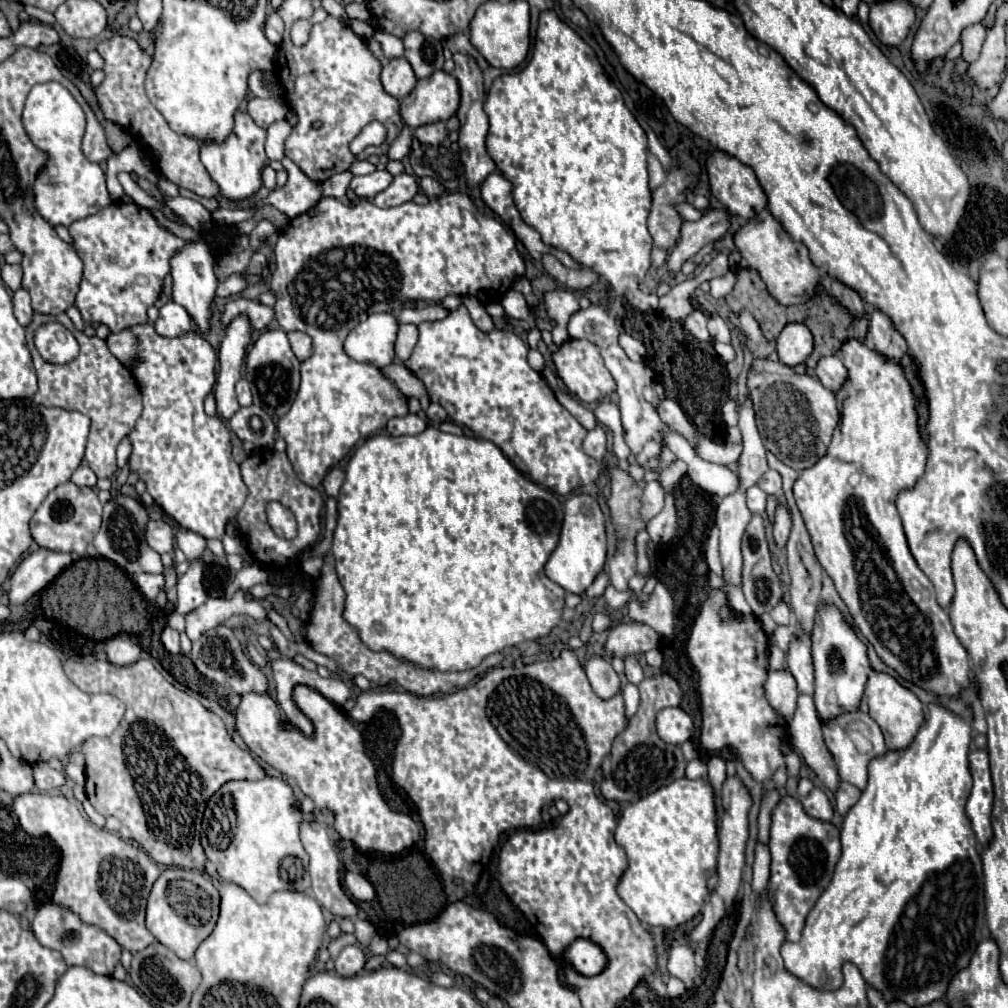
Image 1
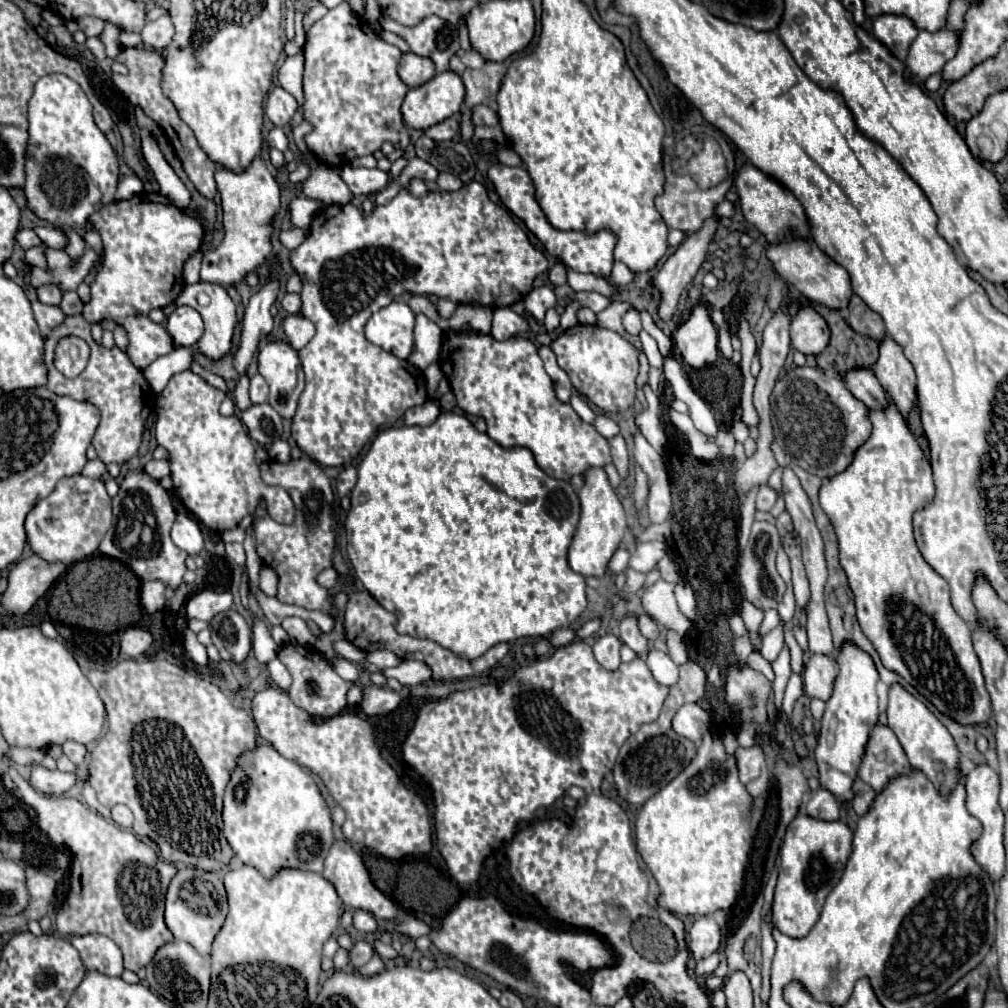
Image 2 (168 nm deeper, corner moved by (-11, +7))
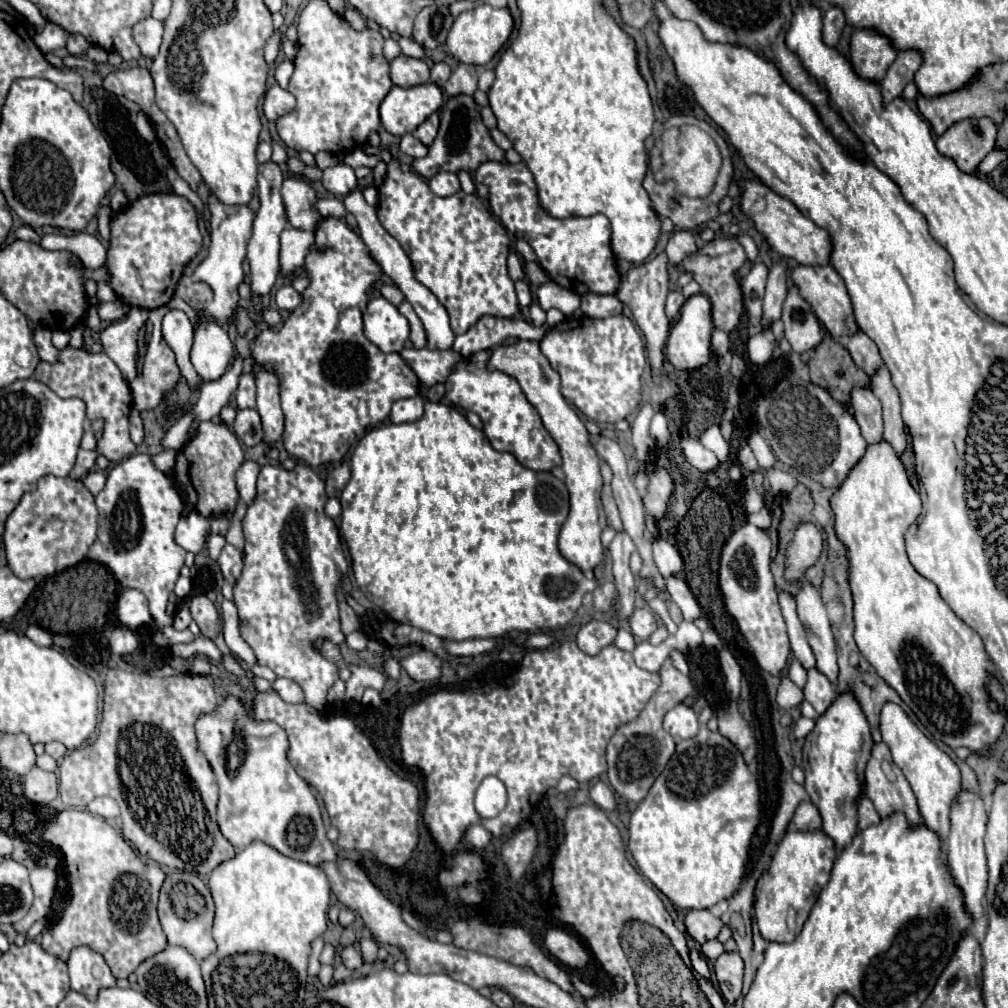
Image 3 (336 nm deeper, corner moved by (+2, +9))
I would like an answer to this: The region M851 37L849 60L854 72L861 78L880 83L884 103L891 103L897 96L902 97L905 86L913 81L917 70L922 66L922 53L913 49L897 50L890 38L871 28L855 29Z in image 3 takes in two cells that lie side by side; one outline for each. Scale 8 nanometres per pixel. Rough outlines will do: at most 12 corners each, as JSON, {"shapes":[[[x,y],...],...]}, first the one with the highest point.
{"shapes":[[[855,29],[849,60],[864,79],[882,81],[897,56],[892,40]],[[897,50],[879,81],[884,103],[902,97],[922,61],[918,50]]]}

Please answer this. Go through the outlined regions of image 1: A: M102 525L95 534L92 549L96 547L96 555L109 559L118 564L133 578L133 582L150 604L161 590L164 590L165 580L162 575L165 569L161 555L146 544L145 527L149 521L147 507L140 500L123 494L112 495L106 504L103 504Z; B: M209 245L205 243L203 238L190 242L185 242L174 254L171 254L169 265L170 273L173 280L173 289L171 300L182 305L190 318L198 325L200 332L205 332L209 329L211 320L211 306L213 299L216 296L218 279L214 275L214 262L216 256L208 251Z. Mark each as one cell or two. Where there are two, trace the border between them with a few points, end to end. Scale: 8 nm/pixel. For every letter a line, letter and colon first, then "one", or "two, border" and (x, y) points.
A: two, border (161, 574), (159, 572), (148, 573), (142, 571), (132, 577)
B: one

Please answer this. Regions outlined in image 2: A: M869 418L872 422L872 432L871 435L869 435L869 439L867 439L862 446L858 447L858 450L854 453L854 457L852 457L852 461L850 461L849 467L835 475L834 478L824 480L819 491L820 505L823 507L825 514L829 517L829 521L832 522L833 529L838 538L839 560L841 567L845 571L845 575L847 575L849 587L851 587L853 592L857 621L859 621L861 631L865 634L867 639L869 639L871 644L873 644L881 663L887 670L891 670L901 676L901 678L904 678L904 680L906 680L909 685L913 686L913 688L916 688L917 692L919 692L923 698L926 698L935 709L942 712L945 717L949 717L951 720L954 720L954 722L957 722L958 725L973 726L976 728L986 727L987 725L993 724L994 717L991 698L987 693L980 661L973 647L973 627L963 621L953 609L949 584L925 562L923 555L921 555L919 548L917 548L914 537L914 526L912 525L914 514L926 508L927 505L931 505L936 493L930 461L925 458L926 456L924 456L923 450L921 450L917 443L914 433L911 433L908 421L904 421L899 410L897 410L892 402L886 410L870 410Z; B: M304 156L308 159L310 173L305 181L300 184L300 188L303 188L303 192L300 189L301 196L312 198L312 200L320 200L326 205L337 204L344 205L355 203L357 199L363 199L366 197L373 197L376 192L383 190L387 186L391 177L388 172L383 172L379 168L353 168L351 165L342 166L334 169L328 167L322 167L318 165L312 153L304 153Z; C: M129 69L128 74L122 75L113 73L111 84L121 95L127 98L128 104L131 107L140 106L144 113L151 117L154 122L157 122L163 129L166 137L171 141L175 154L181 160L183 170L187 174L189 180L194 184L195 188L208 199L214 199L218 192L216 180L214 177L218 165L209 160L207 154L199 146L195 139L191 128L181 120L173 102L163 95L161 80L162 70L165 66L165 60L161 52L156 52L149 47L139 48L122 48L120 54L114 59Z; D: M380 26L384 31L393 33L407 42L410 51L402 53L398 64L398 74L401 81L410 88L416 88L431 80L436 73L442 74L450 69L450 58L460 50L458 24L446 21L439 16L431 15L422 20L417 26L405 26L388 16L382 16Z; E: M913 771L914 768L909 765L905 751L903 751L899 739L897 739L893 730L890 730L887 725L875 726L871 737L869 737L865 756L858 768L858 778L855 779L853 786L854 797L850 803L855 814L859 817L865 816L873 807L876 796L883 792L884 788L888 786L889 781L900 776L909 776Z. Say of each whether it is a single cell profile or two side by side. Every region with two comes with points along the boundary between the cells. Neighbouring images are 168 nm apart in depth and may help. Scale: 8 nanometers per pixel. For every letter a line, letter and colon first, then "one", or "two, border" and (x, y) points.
A: one
B: two, border (334, 169), (344, 184), (357, 198)
C: one
D: two, border (410, 51), (428, 57), (434, 63), (436, 72)
E: two, border (858, 777), (868, 783), (877, 795)

